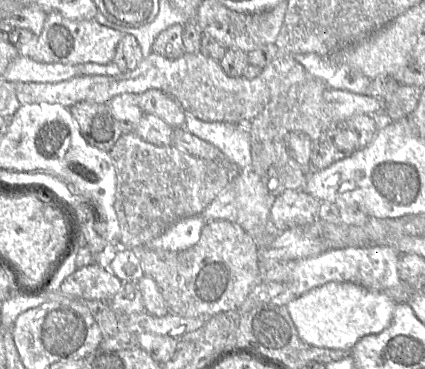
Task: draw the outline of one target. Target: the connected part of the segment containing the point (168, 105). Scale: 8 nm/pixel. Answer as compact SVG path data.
M158 89L137 95L137 104L144 114L153 114L173 128L184 128L185 111L171 96Z

